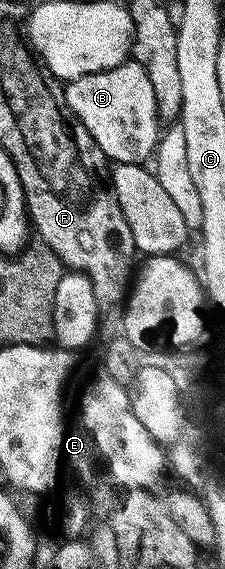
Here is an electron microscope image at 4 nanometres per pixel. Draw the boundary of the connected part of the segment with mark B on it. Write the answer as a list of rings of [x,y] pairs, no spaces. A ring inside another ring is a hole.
[[[129,58],[124,64],[114,68],[99,70],[93,74],[83,74],[79,78],[68,81],[63,91],[65,105],[71,109],[73,117],[84,126],[87,134],[91,134],[91,138],[95,138],[99,150],[103,150],[103,154],[109,157],[110,161],[119,164],[141,164],[148,156],[150,159],[154,155],[159,139],[155,92],[151,90],[151,82],[147,79],[147,70],[143,70],[143,66],[139,66],[136,60]]]

